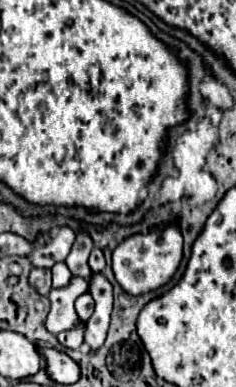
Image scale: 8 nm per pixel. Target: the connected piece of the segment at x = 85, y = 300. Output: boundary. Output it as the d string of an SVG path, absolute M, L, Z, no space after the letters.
M89 291L77 298L75 310L79 317L79 323L87 323L93 314L93 297Z

